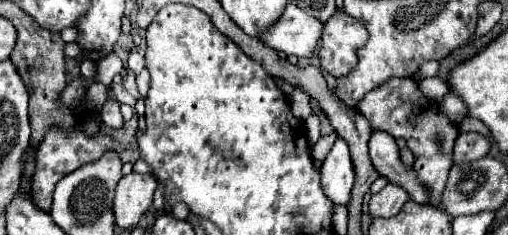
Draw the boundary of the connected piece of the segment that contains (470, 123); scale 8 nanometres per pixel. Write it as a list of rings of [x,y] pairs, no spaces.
[[[465,118],[458,125],[458,134],[470,131],[481,133],[484,136],[490,136],[488,128],[480,120],[475,118]]]

